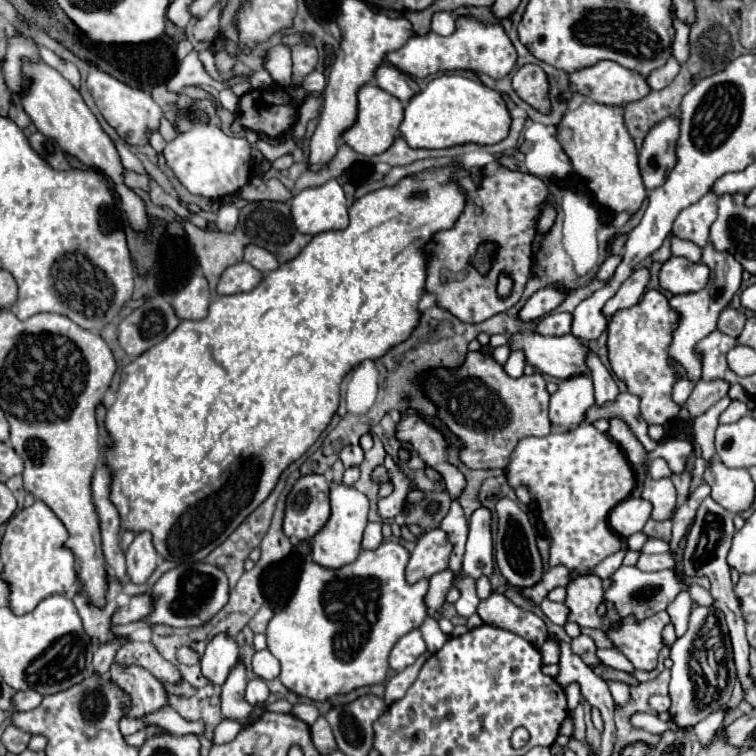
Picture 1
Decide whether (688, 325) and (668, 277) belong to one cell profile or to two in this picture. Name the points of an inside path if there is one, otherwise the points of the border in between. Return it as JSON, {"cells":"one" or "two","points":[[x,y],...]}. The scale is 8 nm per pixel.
{"cells":"two","points":[[674,295],[698,292],[699,290],[702,290],[703,288],[705,288],[705,286],[707,286],[711,275],[710,268],[703,261],[701,261]]}

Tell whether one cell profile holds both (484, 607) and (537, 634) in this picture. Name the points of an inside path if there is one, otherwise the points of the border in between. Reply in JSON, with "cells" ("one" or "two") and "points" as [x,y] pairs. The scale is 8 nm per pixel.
{"cells":"one","points":[[522,628],[531,628]]}

